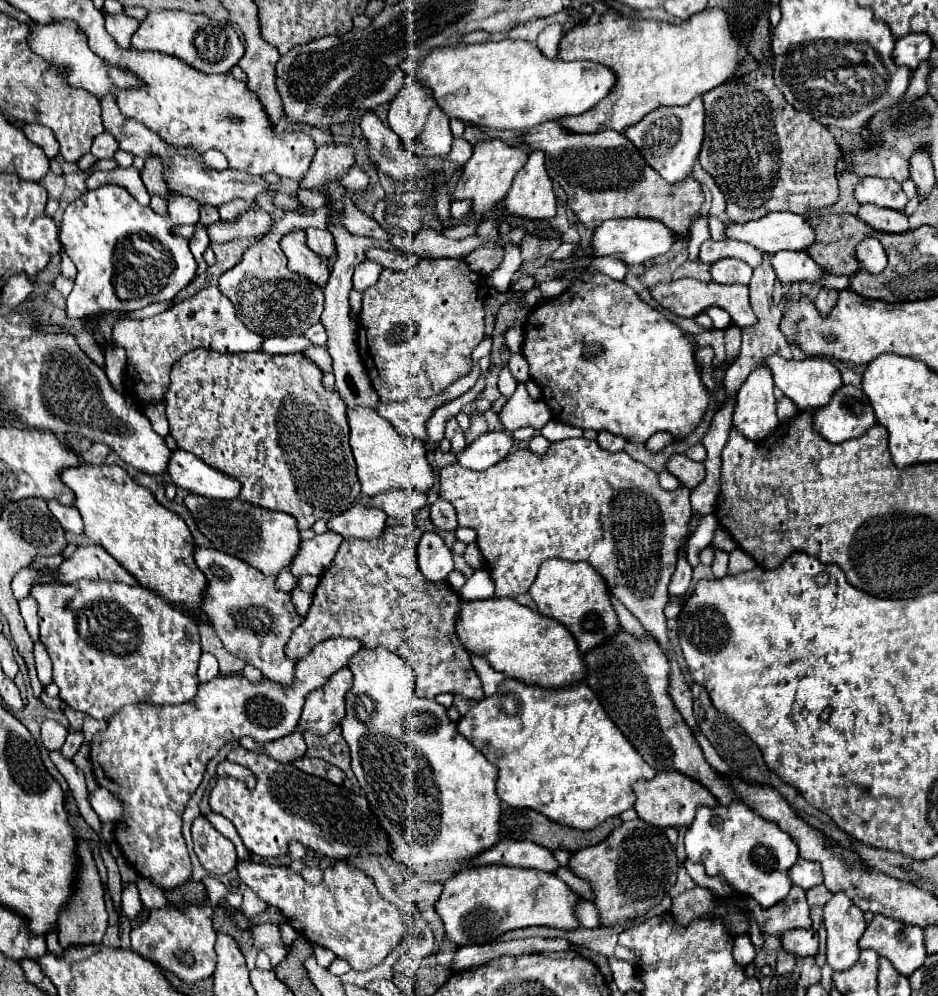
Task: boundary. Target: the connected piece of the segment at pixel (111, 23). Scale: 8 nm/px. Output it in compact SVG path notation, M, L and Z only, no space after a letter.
M106 14L106 30L122 48L130 48L130 36L134 34L136 28L138 28L138 22L128 18L126 14L116 14L116 16Z

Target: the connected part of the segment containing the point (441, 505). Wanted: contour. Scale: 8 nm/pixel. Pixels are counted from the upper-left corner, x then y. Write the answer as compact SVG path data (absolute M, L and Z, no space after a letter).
M436 500L432 506L430 506L430 520L436 528L442 528L442 530L456 530L458 528L458 522L456 522L456 510L450 502L446 500Z

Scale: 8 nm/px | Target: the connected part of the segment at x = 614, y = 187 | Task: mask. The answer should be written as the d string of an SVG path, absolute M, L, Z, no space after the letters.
M546 122L524 134L524 142L546 152L546 168L552 180L560 182L568 194L568 208L590 230L612 218L656 218L676 234L688 234L690 224L698 218L704 194L700 182L686 178L670 184L642 160L638 148L614 130L594 134L576 134L564 130L558 122Z

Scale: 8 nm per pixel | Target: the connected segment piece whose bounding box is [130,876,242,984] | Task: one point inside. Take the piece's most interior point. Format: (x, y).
(180, 938)

